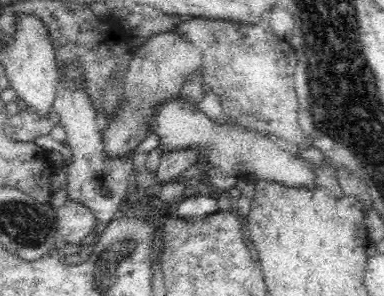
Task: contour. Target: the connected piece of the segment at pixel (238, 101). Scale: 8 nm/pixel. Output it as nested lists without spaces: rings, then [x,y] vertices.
[[[193,18],[191,21],[181,21],[176,33],[188,43],[193,44],[203,57],[203,89],[213,91],[219,96],[225,115],[237,125],[249,128],[261,134],[273,134],[287,144],[296,146],[297,151],[313,147],[313,140],[305,136],[298,120],[298,97],[294,88],[295,69],[298,59],[289,42],[279,38],[267,20],[261,19],[255,24]]]

